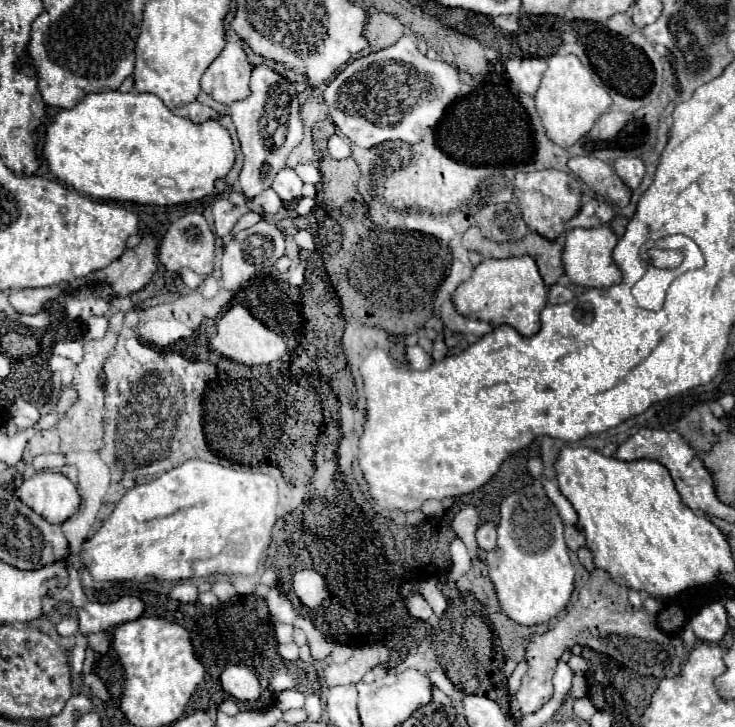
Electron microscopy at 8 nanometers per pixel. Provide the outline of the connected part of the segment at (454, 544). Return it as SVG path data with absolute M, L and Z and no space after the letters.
M458 536L450 542L450 554L452 554L450 580L458 580L470 568L470 554L468 554L464 542Z

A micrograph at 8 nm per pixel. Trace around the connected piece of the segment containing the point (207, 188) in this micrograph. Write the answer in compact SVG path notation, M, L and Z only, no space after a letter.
M98 92L88 94L78 106L62 110L46 126L44 156L54 176L74 190L98 200L120 200L154 206L176 206L198 202L214 192L214 182L224 178L234 162L236 152L230 132L218 122L194 124L176 116L158 96L140 92Z

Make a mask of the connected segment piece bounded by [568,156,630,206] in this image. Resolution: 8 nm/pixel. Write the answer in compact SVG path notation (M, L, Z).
M576 156L568 162L568 168L588 184L590 190L608 198L616 206L626 206L630 202L630 190L616 176L614 168L594 156Z

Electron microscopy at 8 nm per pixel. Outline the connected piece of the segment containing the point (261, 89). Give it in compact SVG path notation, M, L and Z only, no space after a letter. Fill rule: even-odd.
M266 64L252 68L250 96L230 104L230 116L238 130L238 138L244 152L244 168L240 172L240 190L252 200L272 186L274 176L286 166L288 154L304 138L304 120L300 116L298 92L290 80L274 72Z

